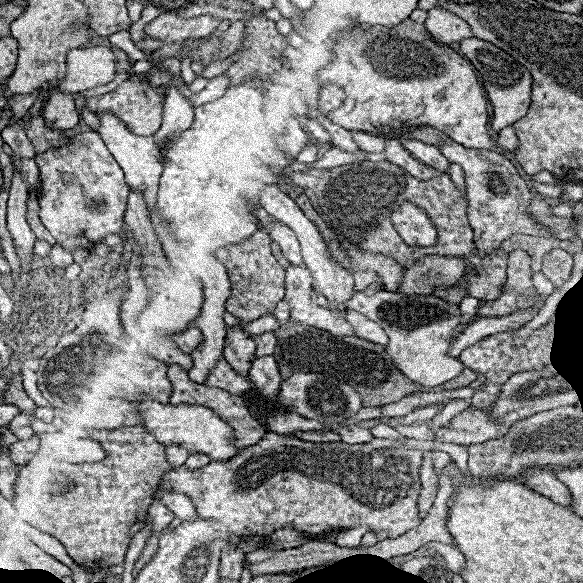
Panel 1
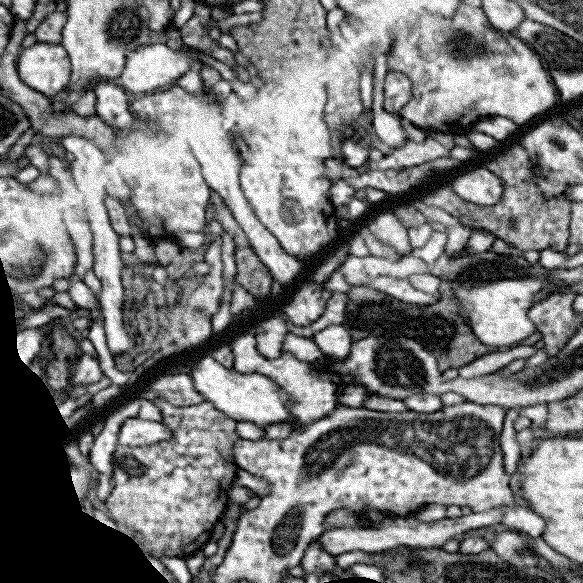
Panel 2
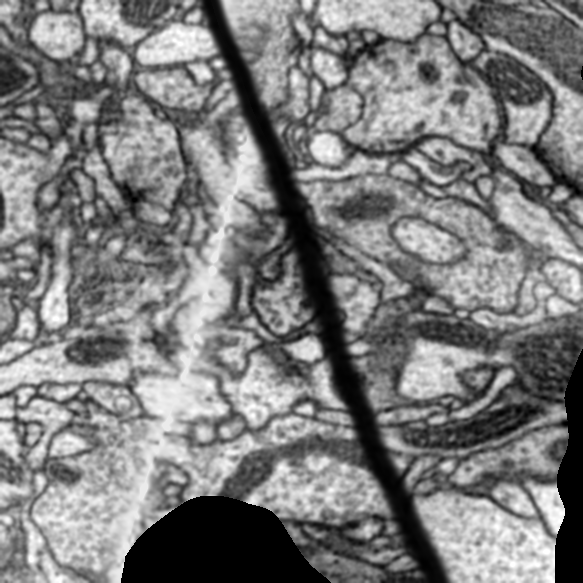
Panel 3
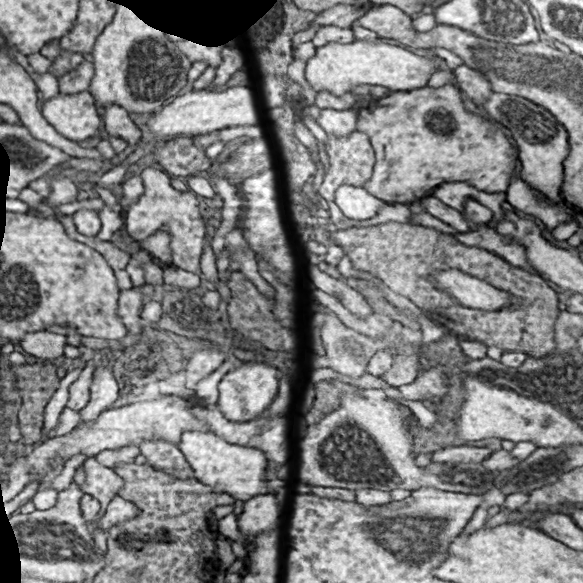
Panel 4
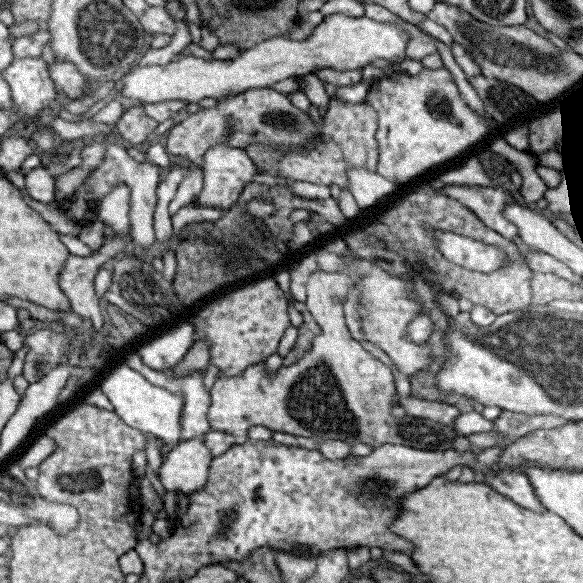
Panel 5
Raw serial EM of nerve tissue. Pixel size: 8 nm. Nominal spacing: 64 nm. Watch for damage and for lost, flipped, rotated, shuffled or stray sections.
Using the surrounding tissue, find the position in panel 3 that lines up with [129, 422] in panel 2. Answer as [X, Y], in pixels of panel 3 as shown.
[68, 434]

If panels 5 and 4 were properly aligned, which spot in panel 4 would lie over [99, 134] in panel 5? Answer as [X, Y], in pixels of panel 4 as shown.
[143, 167]

